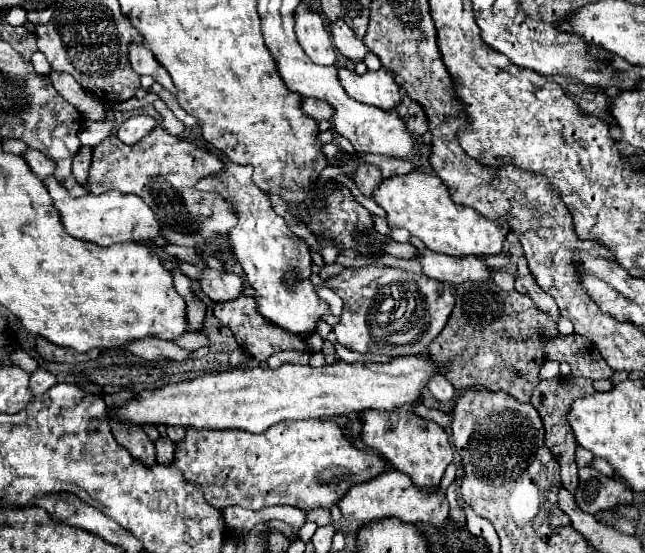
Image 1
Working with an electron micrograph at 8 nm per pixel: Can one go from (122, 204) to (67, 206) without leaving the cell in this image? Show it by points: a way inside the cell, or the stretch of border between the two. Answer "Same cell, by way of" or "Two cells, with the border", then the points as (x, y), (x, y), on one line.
Same cell, by way of (95, 206)

